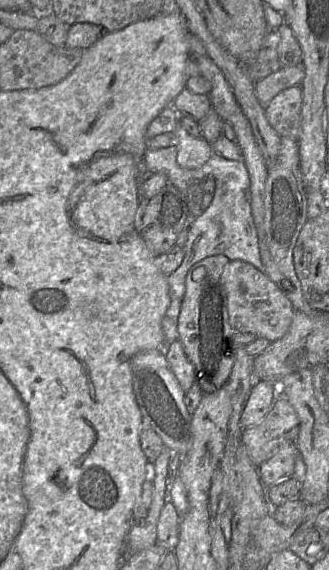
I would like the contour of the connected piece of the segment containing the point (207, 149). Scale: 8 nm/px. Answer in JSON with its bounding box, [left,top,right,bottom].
[173,116,213,169]

